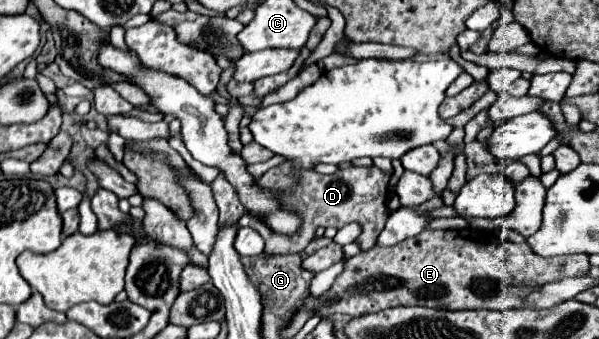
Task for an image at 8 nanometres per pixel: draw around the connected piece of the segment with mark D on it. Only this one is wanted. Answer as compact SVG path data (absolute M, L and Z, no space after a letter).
M283 161L281 165L269 169L263 177L259 177L257 185L282 195L283 208L301 215L301 227L297 229L297 235L281 235L277 231L271 231L271 227L263 219L253 217L249 211L243 213L237 223L239 227L255 229L265 239L267 255L301 253L311 241L311 235L317 227L341 229L349 223L361 225L361 231L367 233L359 235L355 243L361 251L369 251L375 245L375 239L383 231L387 221L387 203L379 203L379 197L387 199L387 181L389 177L377 167L347 167L339 169L335 175L321 175L317 171L295 171L289 161Z

